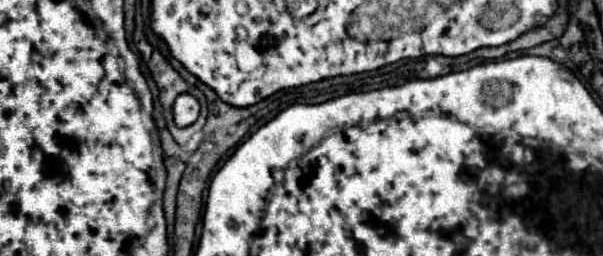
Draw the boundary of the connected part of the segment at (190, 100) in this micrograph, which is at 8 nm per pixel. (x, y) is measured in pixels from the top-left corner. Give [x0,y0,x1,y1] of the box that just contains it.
[173,94,199,128]

